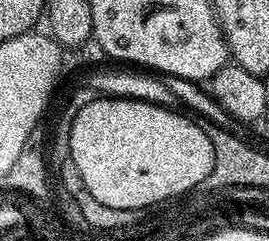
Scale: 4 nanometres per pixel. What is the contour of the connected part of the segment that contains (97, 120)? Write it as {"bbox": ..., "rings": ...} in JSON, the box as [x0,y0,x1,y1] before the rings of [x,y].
{"bbox":[72,104,211,208],"rings":[[[92,104],[80,112],[80,120],[74,120],[72,132],[74,162],[80,164],[84,180],[88,180],[90,194],[100,196],[105,205],[132,208],[132,204],[149,204],[161,195],[181,189],[189,193],[200,186],[211,167],[211,149],[208,137],[203,138],[192,124],[160,112],[160,108],[148,108],[148,104]]]}

